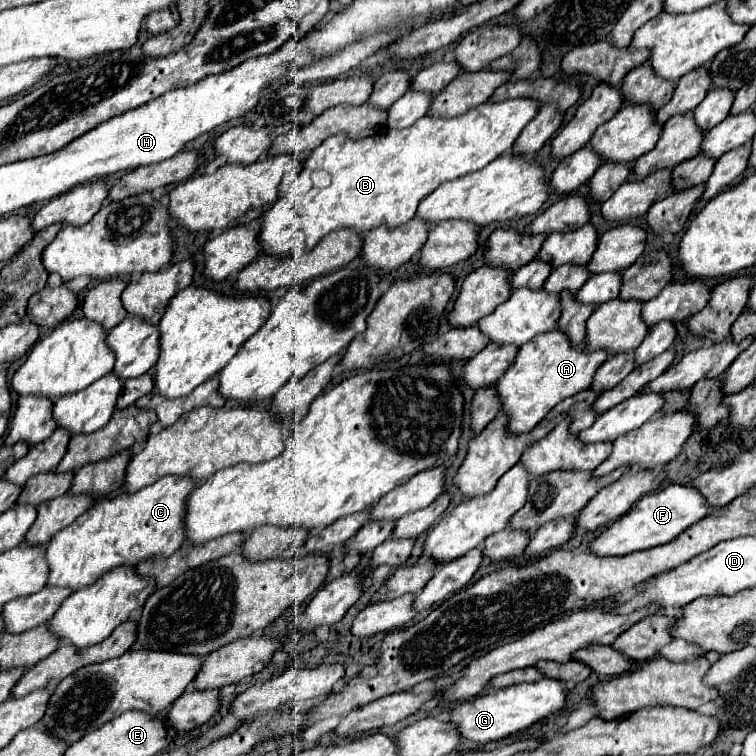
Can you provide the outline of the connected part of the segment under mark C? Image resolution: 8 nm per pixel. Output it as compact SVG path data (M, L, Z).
M165 477L165 479L159 479L155 481L153 485L145 487L145 489L139 489L137 493L121 493L117 497L103 497L99 499L87 513L83 513L75 523L71 523L69 527L61 529L51 541L49 541L49 547L47 547L47 563L49 563L49 581L47 585L57 585L57 587L71 587L73 591L85 587L85 585L91 585L95 583L103 573L107 573L109 569L113 567L119 567L119 565L137 565L139 561L147 559L147 557L169 557L171 553L175 553L181 543L185 541L185 505L187 505L187 497L189 493L193 493L193 489L197 487L197 481L189 481L189 477Z

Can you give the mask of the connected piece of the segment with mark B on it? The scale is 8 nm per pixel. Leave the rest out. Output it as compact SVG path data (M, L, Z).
M517 97L517 99L509 99L509 101L497 101L497 103L485 101L485 103L481 103L479 107L473 107L471 111L467 111L467 113L463 113L463 115L459 115L459 117L451 117L451 119L447 119L447 117L435 117L435 115L425 115L425 117L421 117L419 121L415 121L411 127L405 127L405 129L389 129L389 131L385 131L385 133L381 133L381 135L373 135L373 137L365 137L365 139L351 139L351 137L347 137L345 133L337 133L337 135L325 139L325 141L307 157L303 171L297 175L297 179L295 179L295 183L291 185L291 189L287 191L287 195L283 195L283 197L263 215L263 225L261 225L261 233L259 233L259 243L261 243L261 247L263 247L263 253L267 253L267 255L275 255L275 253L277 253L277 257L289 257L291 253L295 255L295 253L301 253L303 249L311 251L325 235L329 235L331 231L337 231L337 229L355 229L357 233L367 233L367 231L371 231L371 229L375 229L375 227L381 227L381 225L385 225L385 227L399 227L399 225L407 223L409 219L415 217L415 211L417 211L419 203L421 203L427 195L431 195L441 183L453 181L453 179L463 177L463 175L473 173L473 171L479 171L479 169L483 169L487 163L491 163L493 159L497 159L499 155L503 155L505 151L509 151L509 149L515 145L515 141L517 141L519 133L523 131L523 127L525 127L537 113L539 113L539 101L529 99L529 97Z

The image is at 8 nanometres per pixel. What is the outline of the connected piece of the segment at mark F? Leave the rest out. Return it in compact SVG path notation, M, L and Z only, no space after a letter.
M671 483L655 493L641 497L635 503L635 509L631 507L623 517L619 517L605 531L601 531L587 545L585 551L599 555L599 557L621 557L621 555L629 555L633 551L659 547L659 545L673 541L679 533L683 533L689 525L697 523L703 517L707 517L707 505L705 505L703 495L689 485Z

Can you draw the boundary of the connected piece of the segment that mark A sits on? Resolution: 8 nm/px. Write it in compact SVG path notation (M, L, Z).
M553 329L549 333L541 333L533 341L525 343L515 359L515 363L507 369L507 373L497 381L497 391L501 397L501 411L511 415L509 431L527 433L533 429L557 403L563 399L585 391L591 387L597 369L609 359L609 353L603 349L585 351L585 347L575 347L565 333Z

